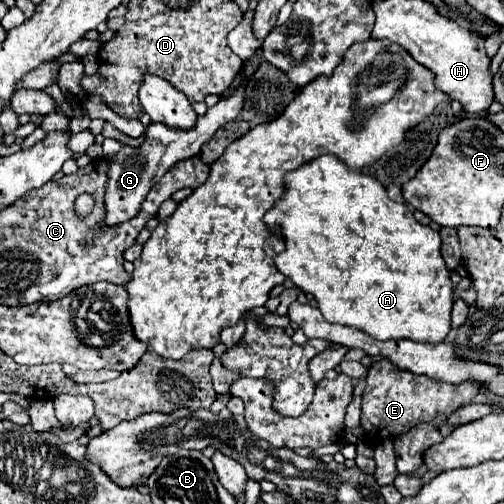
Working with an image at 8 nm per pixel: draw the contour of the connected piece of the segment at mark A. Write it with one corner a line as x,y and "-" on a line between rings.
320,156
286,176
284,198
264,214
272,230
280,230
286,250
276,256
276,266
302,292
312,294
322,316
332,324
364,330
376,340
408,338
420,344
440,344
452,326
454,286
440,254
440,234
416,222
406,204
388,198
376,178
348,170
334,156

